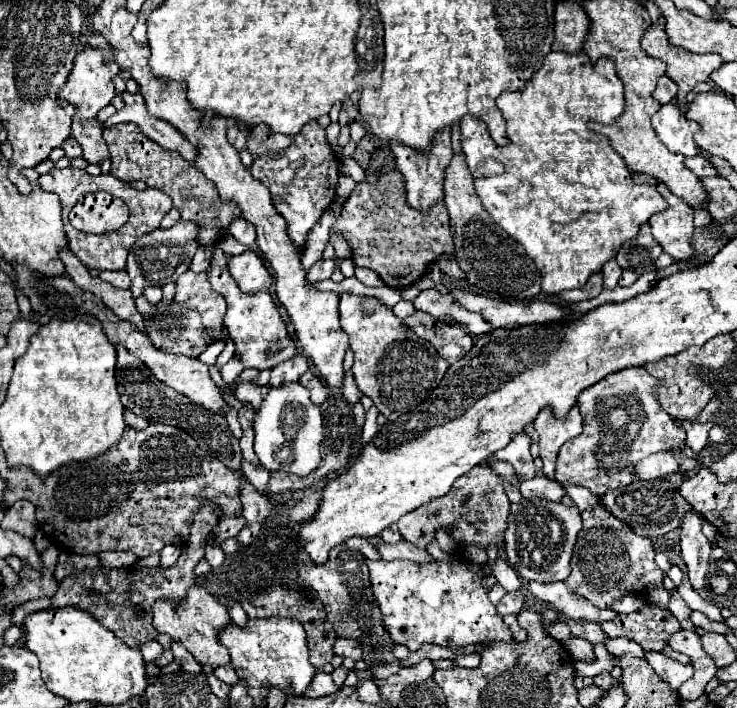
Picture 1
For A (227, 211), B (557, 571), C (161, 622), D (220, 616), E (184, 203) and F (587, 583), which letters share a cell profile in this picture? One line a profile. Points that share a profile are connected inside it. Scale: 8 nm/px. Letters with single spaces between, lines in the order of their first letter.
A E
B
C D
F

